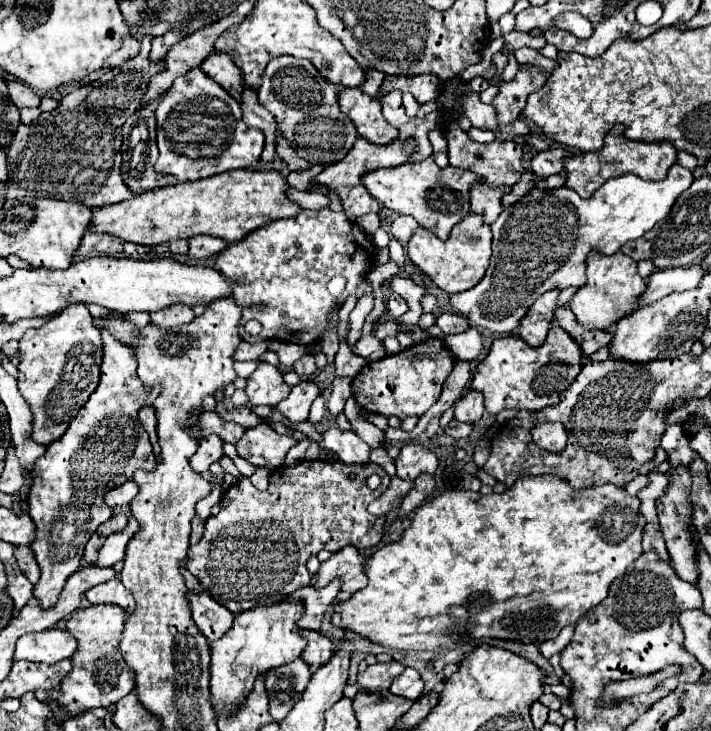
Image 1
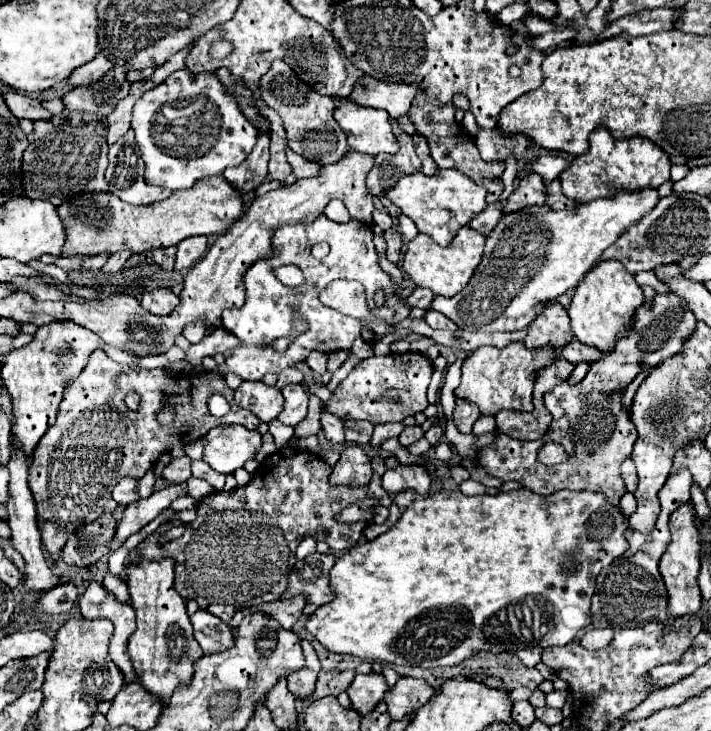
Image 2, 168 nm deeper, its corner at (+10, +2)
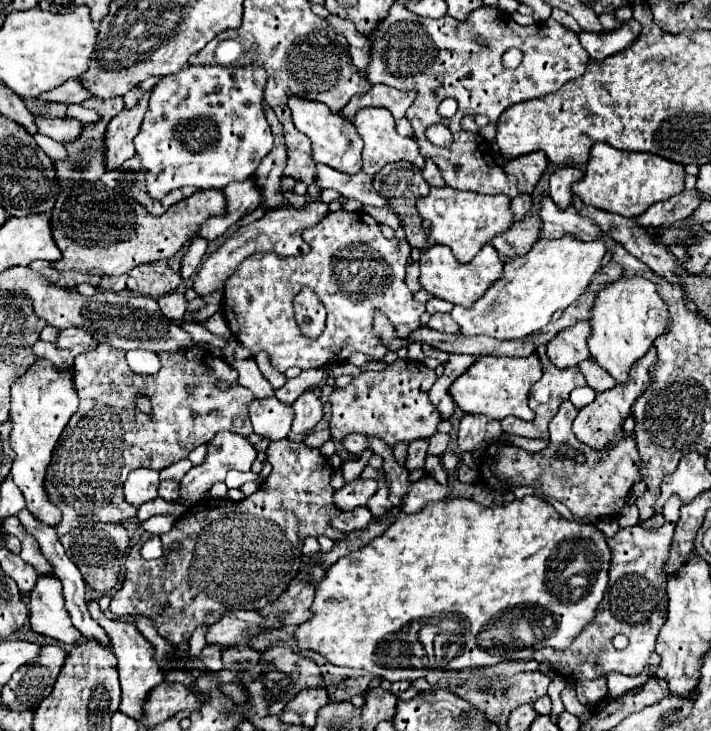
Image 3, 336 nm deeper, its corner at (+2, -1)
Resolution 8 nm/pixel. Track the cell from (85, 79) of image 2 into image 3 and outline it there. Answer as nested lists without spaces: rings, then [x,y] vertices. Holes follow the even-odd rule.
[[[68,79],[60,87],[56,87],[54,91],[46,91],[44,95],[40,95],[38,101],[70,105],[70,103],[82,103],[88,97],[92,97],[92,95],[88,91],[84,91],[84,87],[82,87],[82,83],[78,79]]]

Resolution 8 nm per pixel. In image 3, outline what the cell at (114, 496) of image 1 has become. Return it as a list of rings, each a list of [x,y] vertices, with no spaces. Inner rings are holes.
[[[136,469],[128,475],[124,483],[124,495],[126,501],[134,507],[140,507],[146,501],[152,501],[158,497],[158,473],[152,469]]]

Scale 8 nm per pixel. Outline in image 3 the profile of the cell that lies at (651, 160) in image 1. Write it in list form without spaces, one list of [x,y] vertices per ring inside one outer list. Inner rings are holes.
[[[596,143],[590,153],[590,161],[584,173],[584,179],[574,183],[572,191],[578,195],[586,205],[624,215],[634,219],[642,215],[652,203],[670,199],[684,191],[684,177],[686,171],[680,163],[672,163],[668,159],[660,159],[648,153],[628,153],[612,149],[608,143]]]

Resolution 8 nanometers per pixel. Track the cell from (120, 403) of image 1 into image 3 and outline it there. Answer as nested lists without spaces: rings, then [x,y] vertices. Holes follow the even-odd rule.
[[[100,343],[98,347],[86,355],[78,355],[74,361],[74,387],[80,397],[78,411],[70,417],[66,429],[62,431],[54,455],[46,473],[46,491],[50,499],[62,509],[62,521],[60,527],[56,527],[58,537],[66,535],[70,529],[84,525],[88,521],[102,521],[102,523],[124,523],[126,519],[136,515],[136,507],[132,507],[122,493],[122,485],[128,477],[130,471],[138,467],[148,467],[162,471],[170,467],[176,461],[182,461],[188,457],[188,453],[202,445],[212,441],[212,437],[218,431],[238,431],[240,435],[250,435],[252,425],[248,419],[248,403],[256,399],[256,395],[240,387],[236,383],[238,373],[232,369],[222,357],[212,355],[212,351],[204,347],[186,347],[178,351],[168,351],[168,353],[158,353],[160,357],[160,371],[154,375],[140,375],[134,373],[128,363],[126,363],[126,351],[116,349],[107,343]],[[216,381],[228,381],[232,387],[230,391],[220,391],[216,387]],[[142,395],[150,399],[154,413],[146,415],[136,409],[136,397]],[[242,415],[244,427],[236,429],[232,425],[232,417]]]

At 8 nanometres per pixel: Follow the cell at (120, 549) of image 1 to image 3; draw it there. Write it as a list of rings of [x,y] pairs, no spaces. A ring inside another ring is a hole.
[[[220,431],[220,433],[216,433],[216,437],[208,443],[208,459],[206,459],[206,463],[202,463],[202,465],[198,465],[198,467],[192,467],[192,469],[184,475],[184,479],[182,479],[182,483],[180,483],[180,495],[182,495],[182,497],[180,497],[178,503],[180,503],[180,505],[192,505],[192,503],[196,503],[198,499],[204,497],[204,493],[212,487],[212,483],[224,481],[224,477],[226,477],[226,473],[228,473],[230,469],[250,471],[254,459],[256,459],[256,449],[246,441],[246,437],[242,437],[242,435],[238,435],[238,433],[230,433],[230,431]]]

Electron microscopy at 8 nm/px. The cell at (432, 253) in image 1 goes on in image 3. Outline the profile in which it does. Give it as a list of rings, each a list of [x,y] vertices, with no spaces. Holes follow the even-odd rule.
[[[432,245],[420,257],[420,285],[434,297],[450,301],[454,305],[462,305],[466,309],[472,307],[472,303],[480,299],[484,291],[492,287],[492,283],[496,283],[496,279],[502,279],[502,275],[504,275],[504,259],[492,245],[484,245],[480,253],[466,265],[460,263],[446,245]]]

